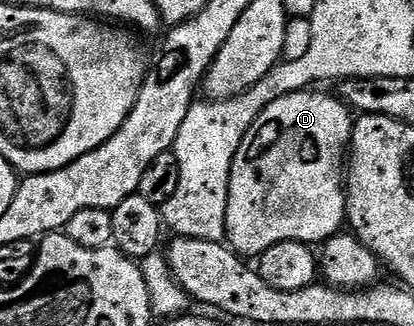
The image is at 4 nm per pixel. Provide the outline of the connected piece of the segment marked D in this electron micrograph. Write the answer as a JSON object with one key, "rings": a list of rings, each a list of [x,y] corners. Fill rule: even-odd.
{"rings":[[[301,90],[295,94],[284,96],[280,100],[276,100],[272,104],[268,104],[268,108],[264,108],[264,112],[254,122],[254,127],[251,128],[244,136],[244,140],[240,144],[240,148],[234,157],[232,164],[232,172],[230,173],[230,184],[228,186],[228,212],[226,213],[226,232],[232,239],[232,246],[237,253],[243,256],[261,255],[262,251],[267,246],[275,246],[281,242],[305,242],[307,244],[325,243],[327,240],[334,237],[343,229],[344,223],[347,221],[346,216],[346,195],[344,189],[344,163],[348,158],[348,151],[352,146],[354,136],[355,115],[352,113],[349,106],[342,101],[341,97],[330,94],[314,94],[318,92],[307,92]]]}

